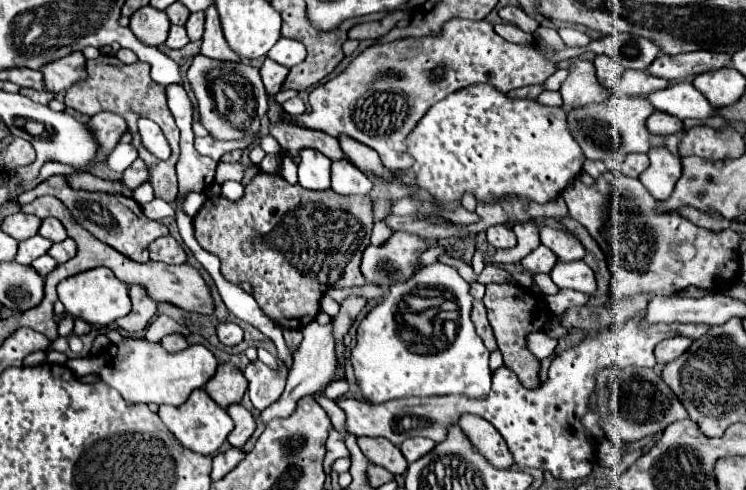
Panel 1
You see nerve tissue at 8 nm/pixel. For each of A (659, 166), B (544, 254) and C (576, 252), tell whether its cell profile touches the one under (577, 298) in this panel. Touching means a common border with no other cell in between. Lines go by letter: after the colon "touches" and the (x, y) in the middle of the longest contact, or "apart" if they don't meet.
A: apart
B: apart
C: apart

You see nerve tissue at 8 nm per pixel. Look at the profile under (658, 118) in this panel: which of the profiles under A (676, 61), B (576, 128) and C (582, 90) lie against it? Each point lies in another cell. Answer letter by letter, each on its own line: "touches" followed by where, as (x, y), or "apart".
A: apart
B: touches (646, 123)
C: apart

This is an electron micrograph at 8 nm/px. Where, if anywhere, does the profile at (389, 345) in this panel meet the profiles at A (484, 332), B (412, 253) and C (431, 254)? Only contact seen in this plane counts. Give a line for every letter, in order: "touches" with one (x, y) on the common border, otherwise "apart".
A: touches (476, 331)
B: touches (402, 280)
C: touches (428, 264)

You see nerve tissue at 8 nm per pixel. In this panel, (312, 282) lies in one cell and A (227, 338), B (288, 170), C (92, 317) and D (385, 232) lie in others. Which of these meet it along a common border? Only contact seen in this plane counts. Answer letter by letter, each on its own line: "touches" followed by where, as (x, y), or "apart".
A: apart
B: touches (287, 180)
C: apart
D: touches (371, 232)

